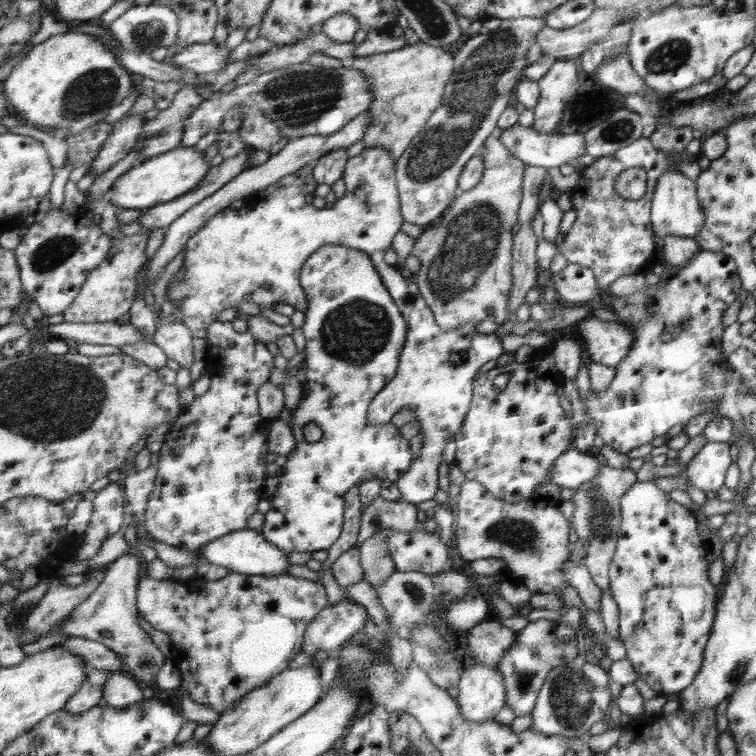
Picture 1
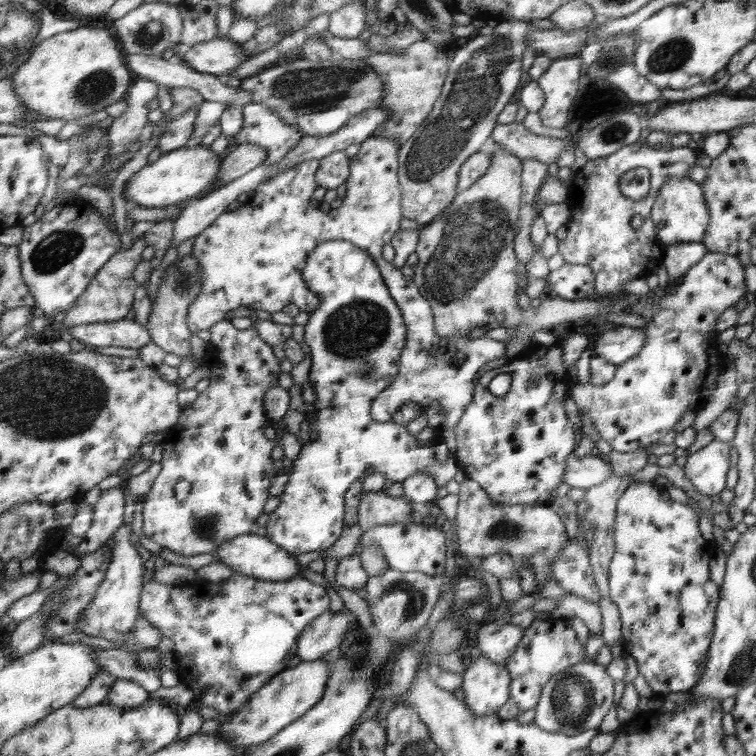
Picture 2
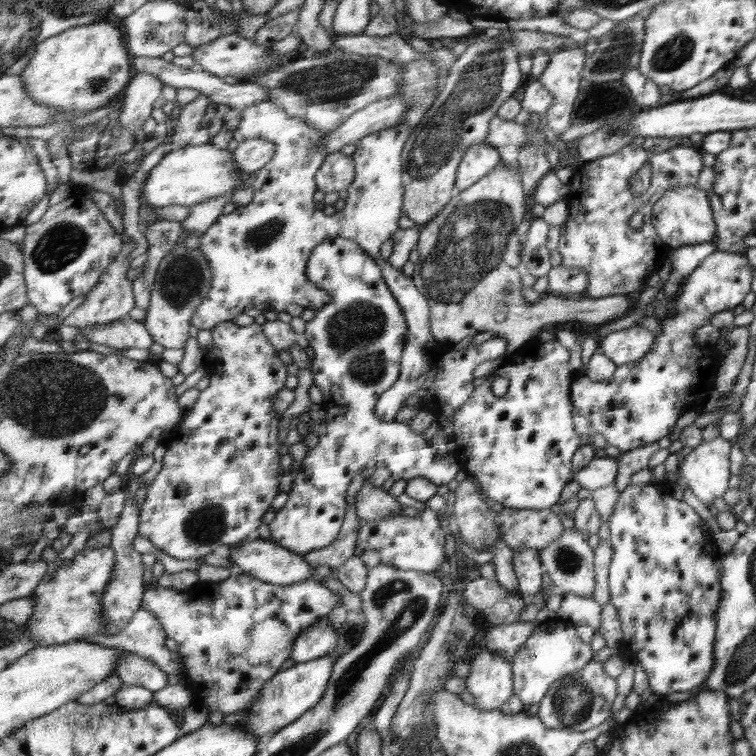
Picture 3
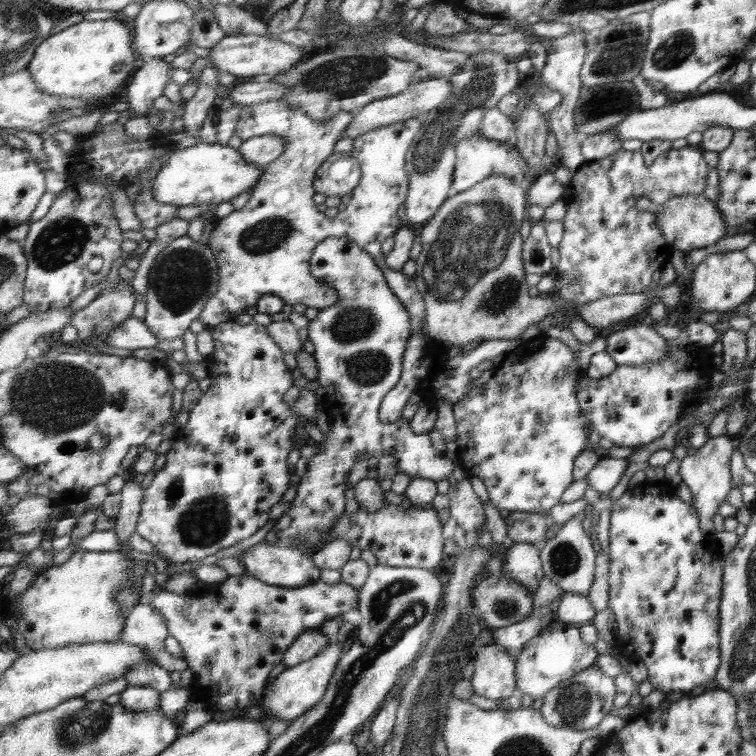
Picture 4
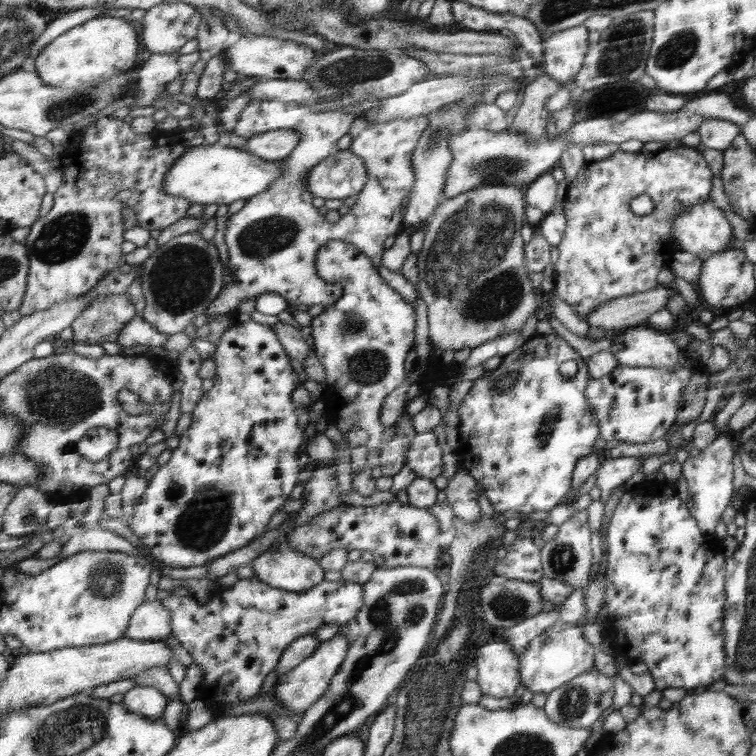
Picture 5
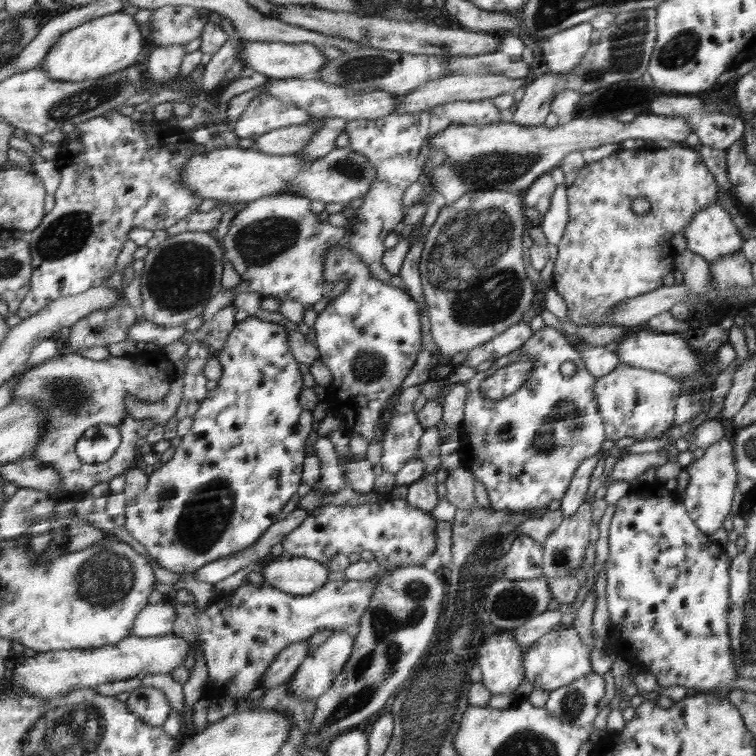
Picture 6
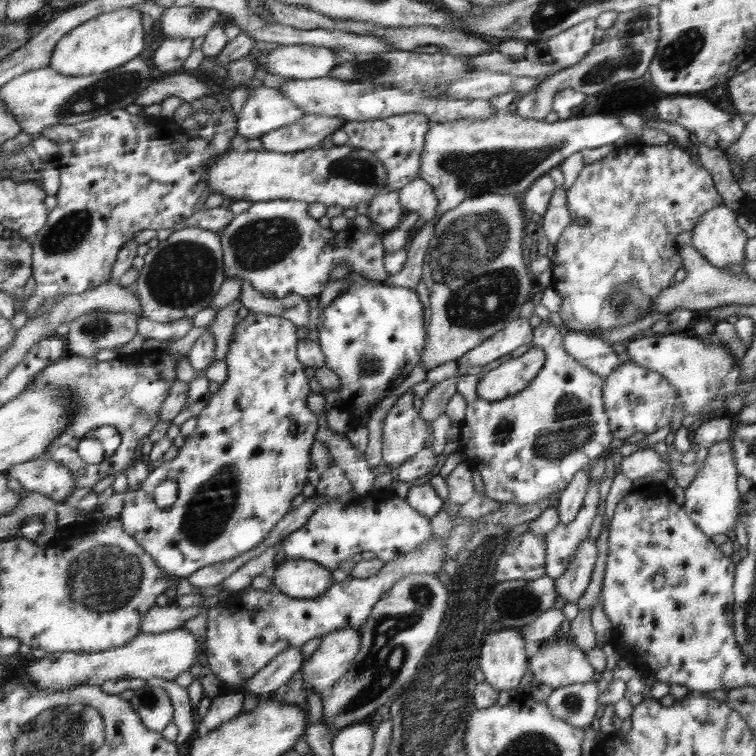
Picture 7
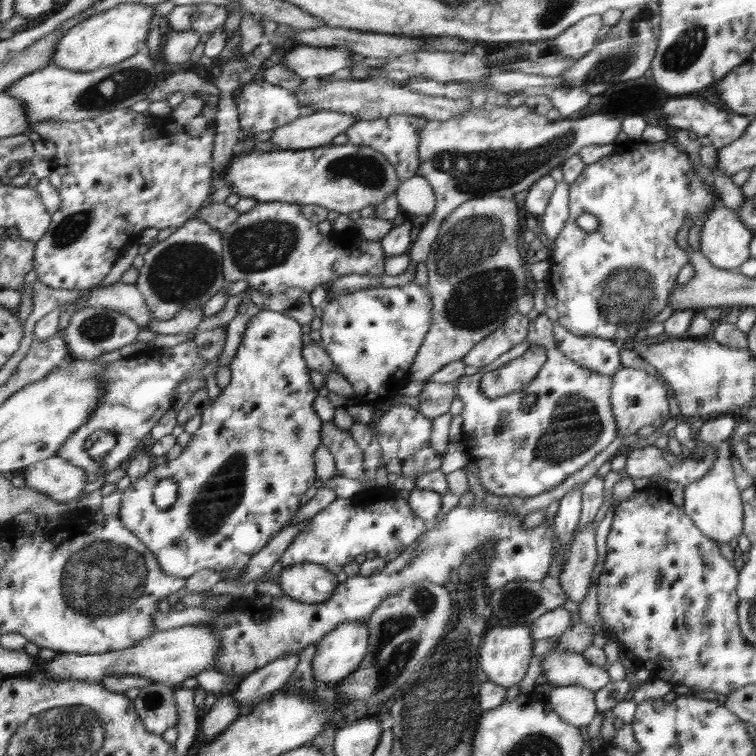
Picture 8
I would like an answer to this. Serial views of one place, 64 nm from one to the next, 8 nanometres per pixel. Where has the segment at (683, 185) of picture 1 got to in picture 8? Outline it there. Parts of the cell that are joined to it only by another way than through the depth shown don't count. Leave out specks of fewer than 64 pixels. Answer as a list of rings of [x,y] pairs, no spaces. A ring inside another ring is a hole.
[[[720,206],[716,208],[708,220],[702,226],[700,234],[700,252],[712,263],[714,267],[720,269],[738,269],[744,262],[752,256],[749,246],[752,244],[753,233],[738,218],[736,210]]]

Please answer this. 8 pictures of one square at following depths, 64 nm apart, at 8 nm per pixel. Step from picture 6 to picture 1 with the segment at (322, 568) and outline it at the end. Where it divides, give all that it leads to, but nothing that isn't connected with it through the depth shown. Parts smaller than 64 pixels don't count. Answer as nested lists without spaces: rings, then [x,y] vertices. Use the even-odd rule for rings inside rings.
[[[252,529],[226,534],[226,537],[218,538],[218,540],[203,546],[203,550],[198,554],[203,557],[204,567],[209,564],[218,564],[225,566],[230,571],[240,574],[254,574],[256,576],[287,574],[286,570],[291,565],[286,551],[282,551],[279,546],[266,539],[265,535],[259,534]]]

